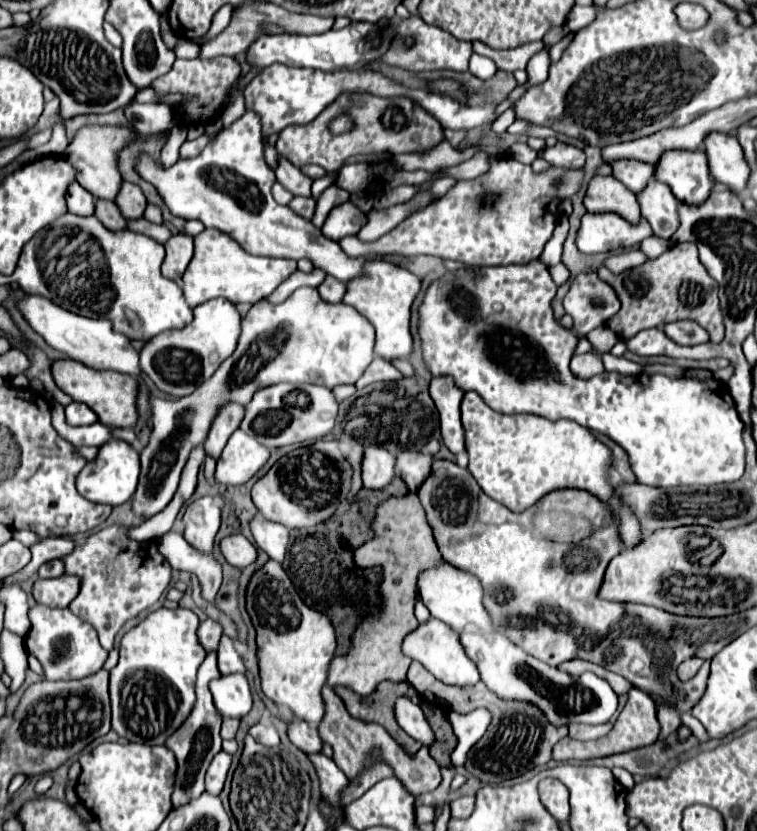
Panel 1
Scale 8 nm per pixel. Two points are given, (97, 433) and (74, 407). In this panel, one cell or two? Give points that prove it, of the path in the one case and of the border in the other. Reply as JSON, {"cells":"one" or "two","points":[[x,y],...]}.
{"cells":"two","points":[[64,407],[66,421],[71,426],[88,426],[89,424],[95,424],[95,422],[98,421]]}

